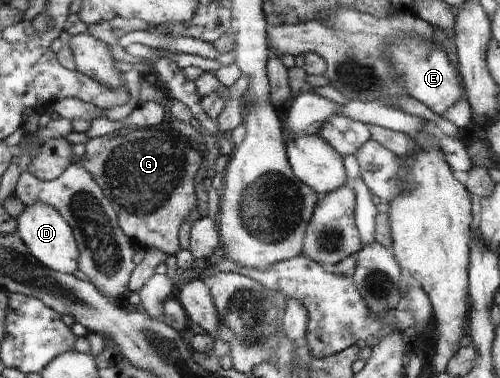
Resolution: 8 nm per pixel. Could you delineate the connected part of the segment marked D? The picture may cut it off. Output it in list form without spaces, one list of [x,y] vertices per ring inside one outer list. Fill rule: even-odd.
[[[44,201],[30,205],[19,219],[19,231],[30,252],[46,267],[66,274],[73,274],[80,270],[79,241],[72,225],[56,207]]]

